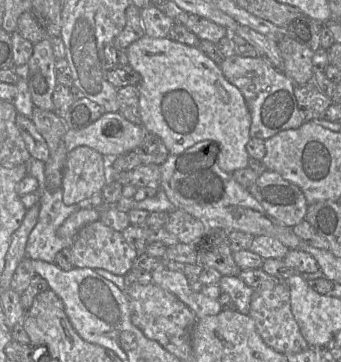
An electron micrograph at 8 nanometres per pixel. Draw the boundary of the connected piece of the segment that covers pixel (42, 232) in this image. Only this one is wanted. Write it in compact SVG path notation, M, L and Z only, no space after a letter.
M31 158L28 161L28 175L37 179L39 184L39 189L37 191L39 195L39 217L26 243L26 257L31 260L54 263L57 253L65 248L70 248L74 241L74 239L62 239L58 237L57 229L69 216L85 206L84 203L70 206L65 205L63 202L62 187L56 190L49 190L46 188L44 162Z

